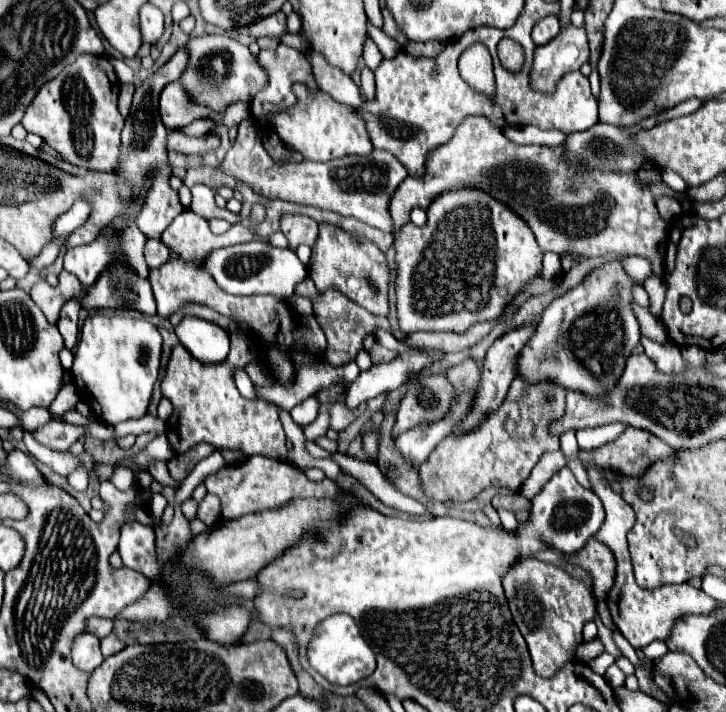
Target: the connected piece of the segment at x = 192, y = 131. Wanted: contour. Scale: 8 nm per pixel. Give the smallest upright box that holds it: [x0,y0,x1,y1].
[185,119,217,137]

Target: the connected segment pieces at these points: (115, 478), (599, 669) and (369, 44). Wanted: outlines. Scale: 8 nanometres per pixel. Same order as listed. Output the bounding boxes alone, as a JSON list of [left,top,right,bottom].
[[109,467,131,491],[587,651,615,675],[363,37,383,71]]

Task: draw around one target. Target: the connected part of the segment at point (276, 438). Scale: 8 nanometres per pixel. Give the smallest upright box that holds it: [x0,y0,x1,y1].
[161,333,287,459]

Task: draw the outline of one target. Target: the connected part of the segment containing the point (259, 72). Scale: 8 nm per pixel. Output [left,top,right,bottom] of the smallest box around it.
[179,35,263,111]

